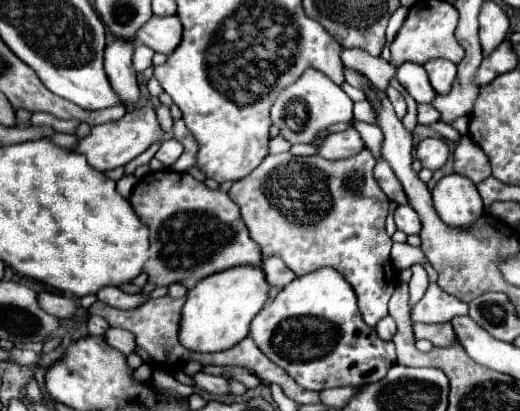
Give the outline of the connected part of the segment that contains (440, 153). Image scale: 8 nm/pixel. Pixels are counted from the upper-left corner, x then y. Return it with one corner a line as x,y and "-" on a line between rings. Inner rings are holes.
423,138
417,146
417,158
421,160
423,168
439,170
449,156
449,148
441,138

